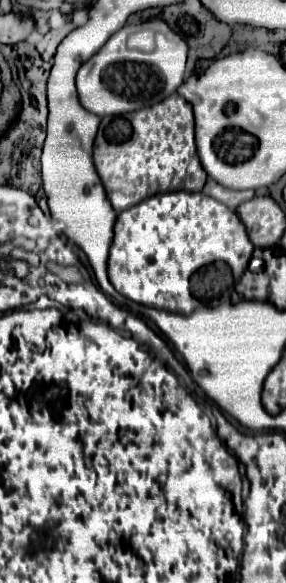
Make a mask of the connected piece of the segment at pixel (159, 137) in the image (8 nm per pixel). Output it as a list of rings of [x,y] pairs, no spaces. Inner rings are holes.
[[[174,93],[152,107],[144,107],[124,115],[124,119],[132,125],[132,135],[126,141],[108,141],[106,121],[102,123],[94,141],[94,165],[116,213],[156,193],[176,189],[202,191],[208,175],[200,165],[196,153],[192,105],[182,95]]]

